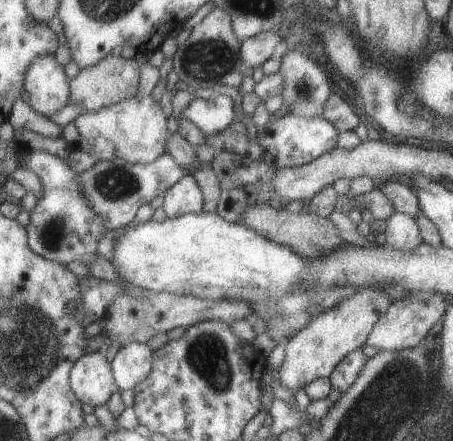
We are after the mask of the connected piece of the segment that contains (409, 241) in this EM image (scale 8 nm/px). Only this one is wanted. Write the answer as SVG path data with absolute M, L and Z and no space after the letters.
M396 212L386 219L386 240L389 247L396 250L414 250L422 245L422 235L415 219L401 212Z

